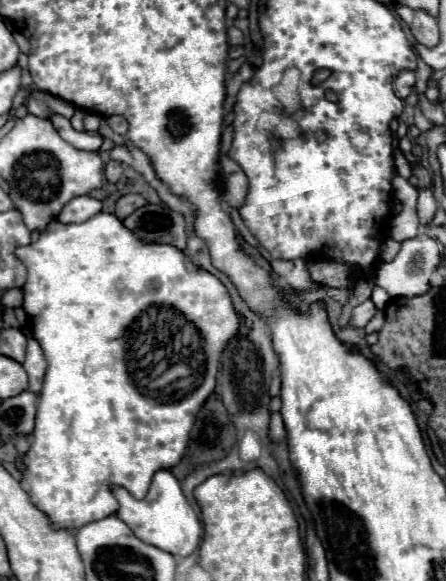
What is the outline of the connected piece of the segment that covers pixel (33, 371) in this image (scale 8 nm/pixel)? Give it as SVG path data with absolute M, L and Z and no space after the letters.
M28 336L28 348L26 348L26 360L24 360L24 368L28 372L28 380L30 380L30 392L38 394L42 388L42 380L44 380L44 372L46 372L46 358L44 352L38 344L38 340L34 336Z

